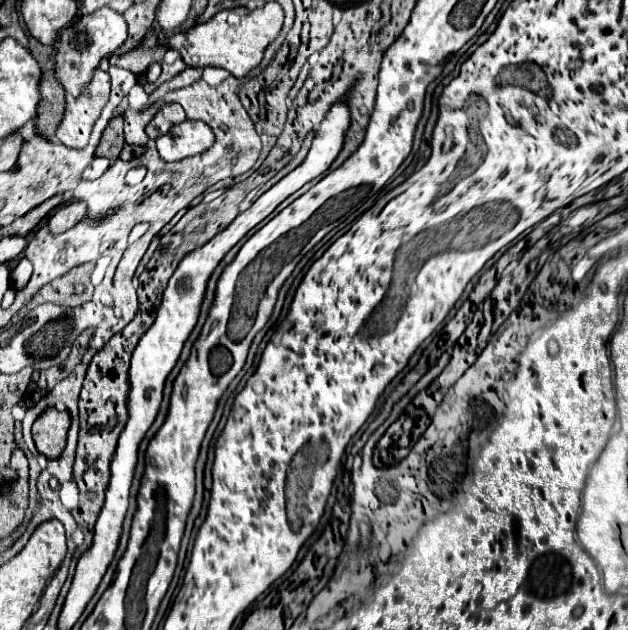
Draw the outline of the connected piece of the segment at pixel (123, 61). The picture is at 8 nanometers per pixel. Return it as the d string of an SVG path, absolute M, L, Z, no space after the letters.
M149 31L149 35L143 39L143 43L123 55L111 55L109 63L121 67L121 69L129 69L133 73L143 73L147 71L147 67L155 61L163 61L165 53L167 53L167 45L163 41L159 41L159 33L155 35L153 31Z

